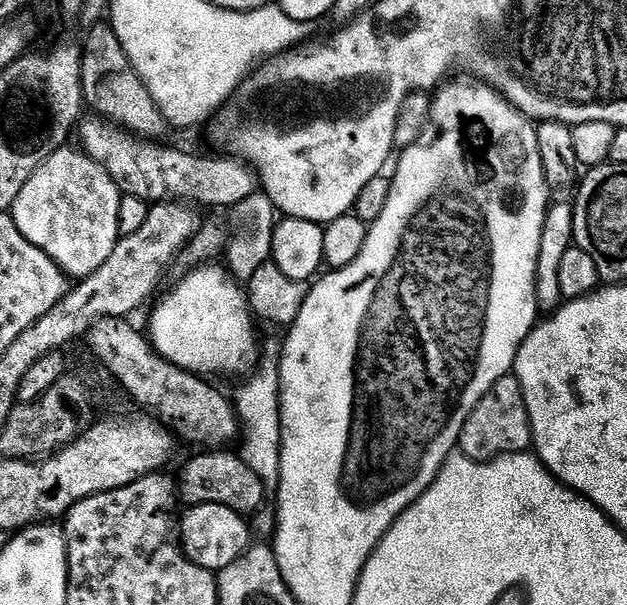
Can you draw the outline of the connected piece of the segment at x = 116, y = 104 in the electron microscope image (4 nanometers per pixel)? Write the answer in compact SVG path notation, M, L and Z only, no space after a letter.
M98 22L90 29L82 44L82 87L86 104L96 109L100 116L120 128L145 139L159 139L169 127L167 120L152 101L146 85L141 81L120 44L114 28Z

